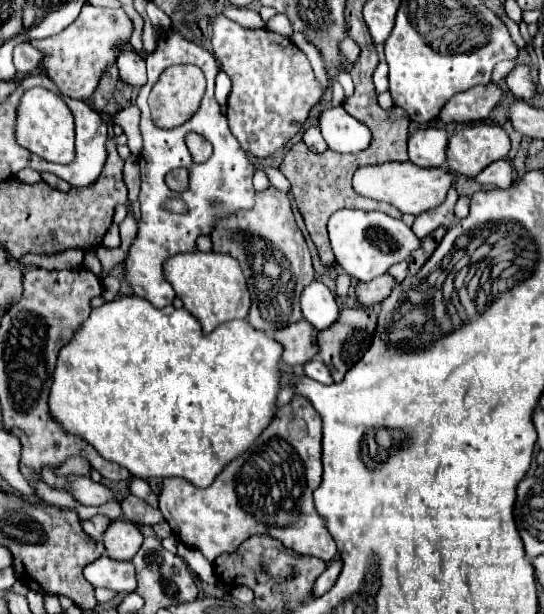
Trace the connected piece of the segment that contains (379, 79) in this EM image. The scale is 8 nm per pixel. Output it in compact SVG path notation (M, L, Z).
M378 64L374 70L374 86L376 92L386 92L388 90L388 64Z

